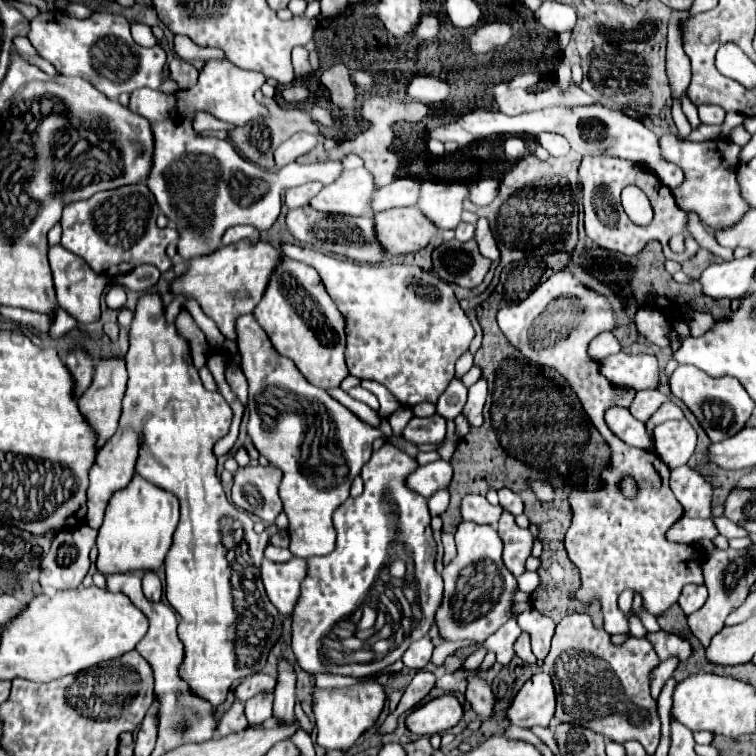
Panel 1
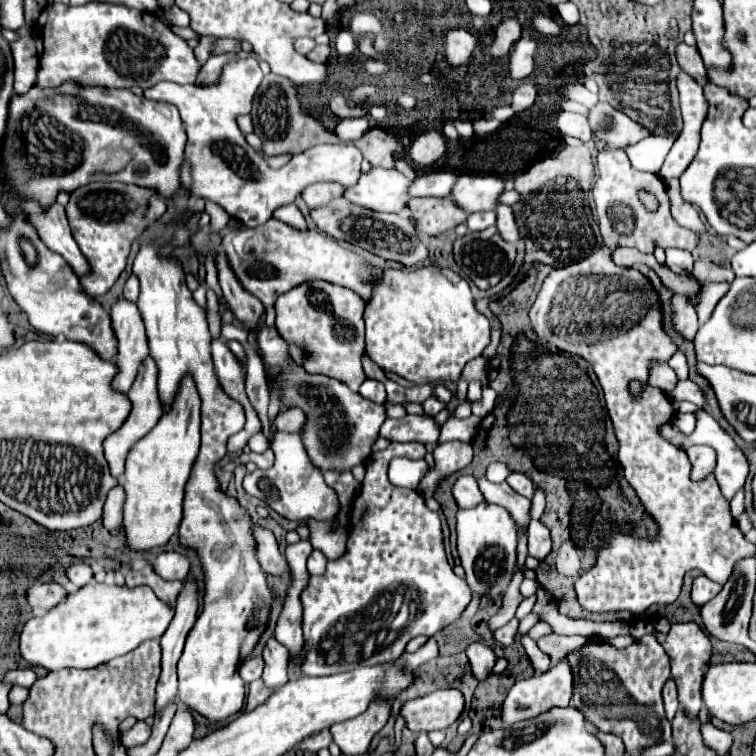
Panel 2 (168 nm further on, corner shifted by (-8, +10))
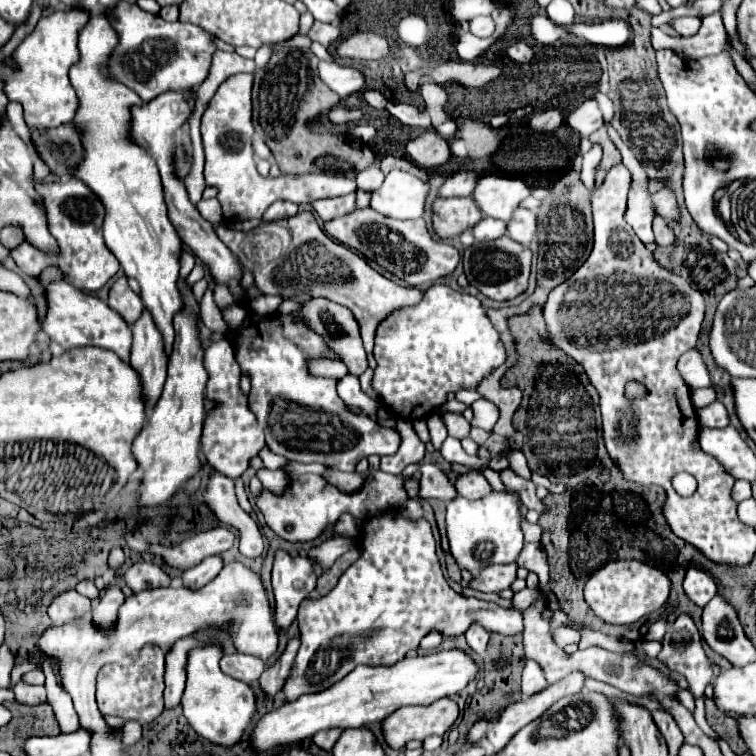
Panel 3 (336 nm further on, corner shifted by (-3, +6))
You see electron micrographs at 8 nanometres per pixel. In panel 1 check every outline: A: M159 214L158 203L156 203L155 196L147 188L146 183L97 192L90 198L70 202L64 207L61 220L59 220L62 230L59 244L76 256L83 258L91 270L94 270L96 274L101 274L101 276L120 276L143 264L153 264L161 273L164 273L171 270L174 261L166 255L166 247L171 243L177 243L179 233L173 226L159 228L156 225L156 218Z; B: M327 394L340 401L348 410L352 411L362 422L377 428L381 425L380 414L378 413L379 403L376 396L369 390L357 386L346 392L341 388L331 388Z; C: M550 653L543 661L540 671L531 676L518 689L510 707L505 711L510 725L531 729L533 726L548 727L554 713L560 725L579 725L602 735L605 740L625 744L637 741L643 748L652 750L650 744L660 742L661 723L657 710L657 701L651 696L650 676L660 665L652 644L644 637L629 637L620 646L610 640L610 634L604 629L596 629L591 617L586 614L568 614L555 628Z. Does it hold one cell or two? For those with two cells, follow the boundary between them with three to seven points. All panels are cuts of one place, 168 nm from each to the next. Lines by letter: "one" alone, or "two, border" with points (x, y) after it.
A: one
B: two, border (348, 392), (351, 397), (363, 401), (376, 410)
C: two, border (541, 669), (551, 677), (555, 691), (555, 712)

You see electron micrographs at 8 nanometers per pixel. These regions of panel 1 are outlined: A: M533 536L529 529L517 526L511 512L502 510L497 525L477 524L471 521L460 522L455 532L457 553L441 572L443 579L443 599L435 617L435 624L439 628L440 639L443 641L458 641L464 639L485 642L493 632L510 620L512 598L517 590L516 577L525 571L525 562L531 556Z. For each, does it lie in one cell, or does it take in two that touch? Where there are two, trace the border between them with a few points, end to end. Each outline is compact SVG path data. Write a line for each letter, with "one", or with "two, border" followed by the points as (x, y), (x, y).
A: two, border (496, 526), (502, 543), (503, 563), (515, 577)

